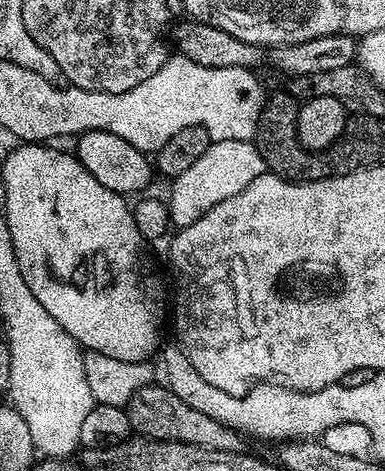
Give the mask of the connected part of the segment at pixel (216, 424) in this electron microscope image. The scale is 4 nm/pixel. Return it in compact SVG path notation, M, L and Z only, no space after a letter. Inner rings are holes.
M150 385L138 389L131 397L127 410L130 428L138 436L172 443L190 443L212 451L237 453L242 450L243 439L238 432L230 429L226 423L207 417L207 413L199 413L199 409L193 409L191 405L187 405L187 401L179 401L179 397L175 397L175 393L169 390L168 386Z

